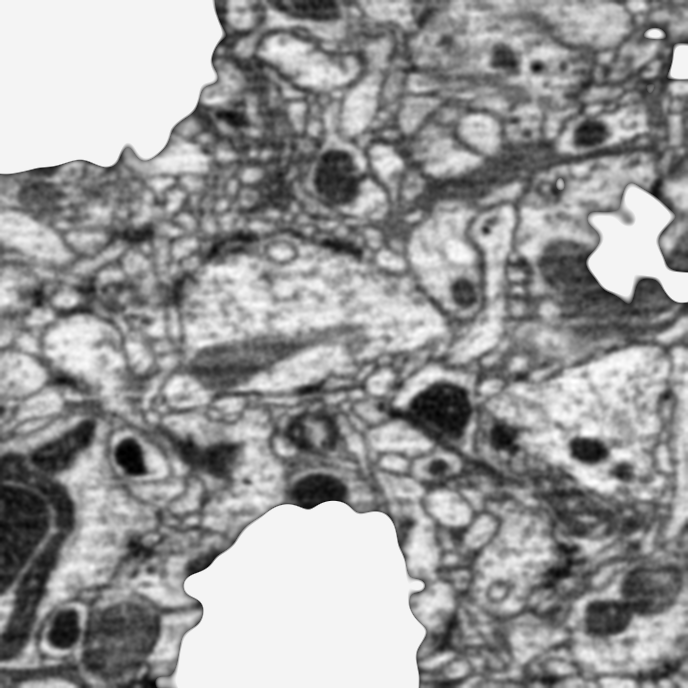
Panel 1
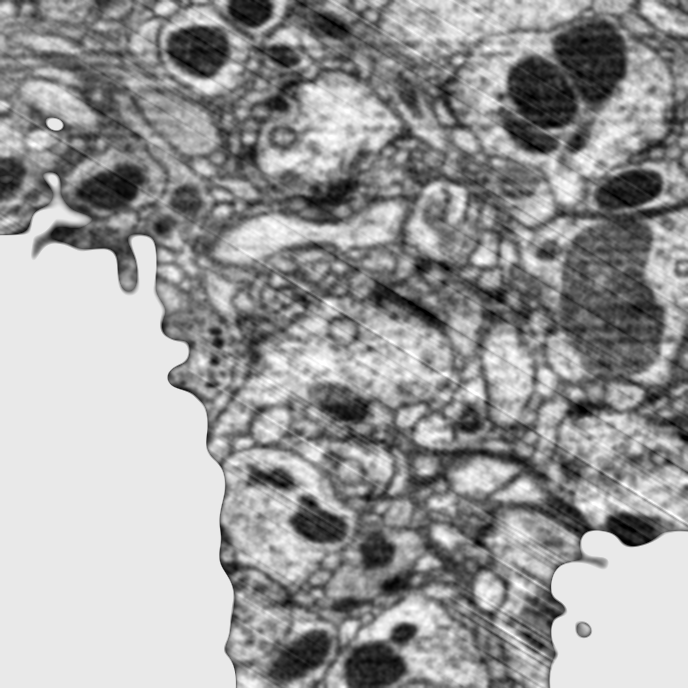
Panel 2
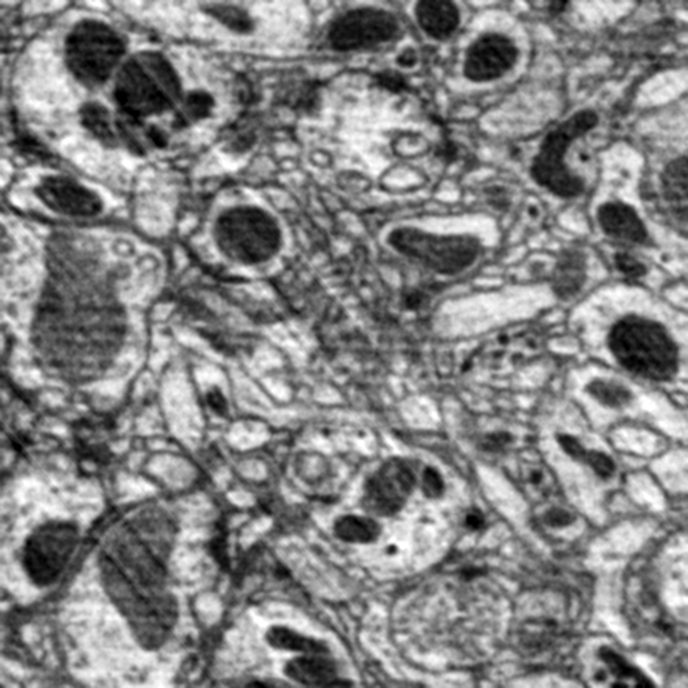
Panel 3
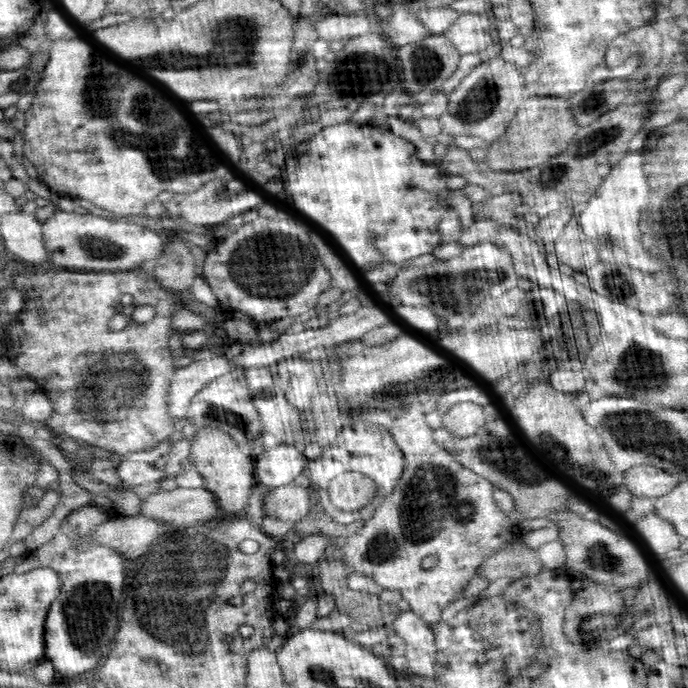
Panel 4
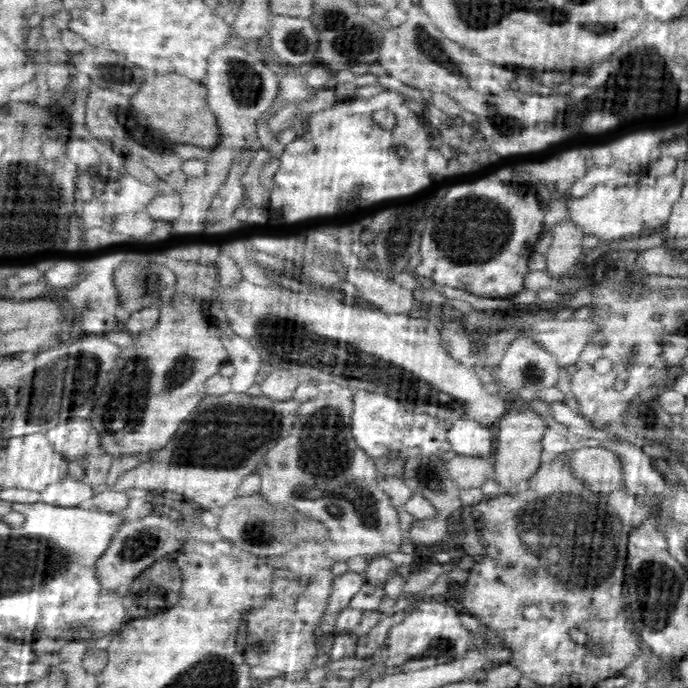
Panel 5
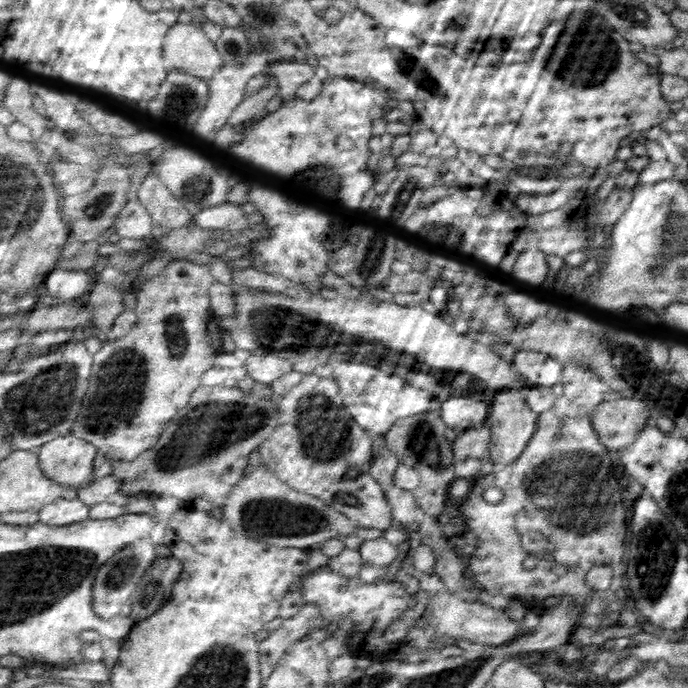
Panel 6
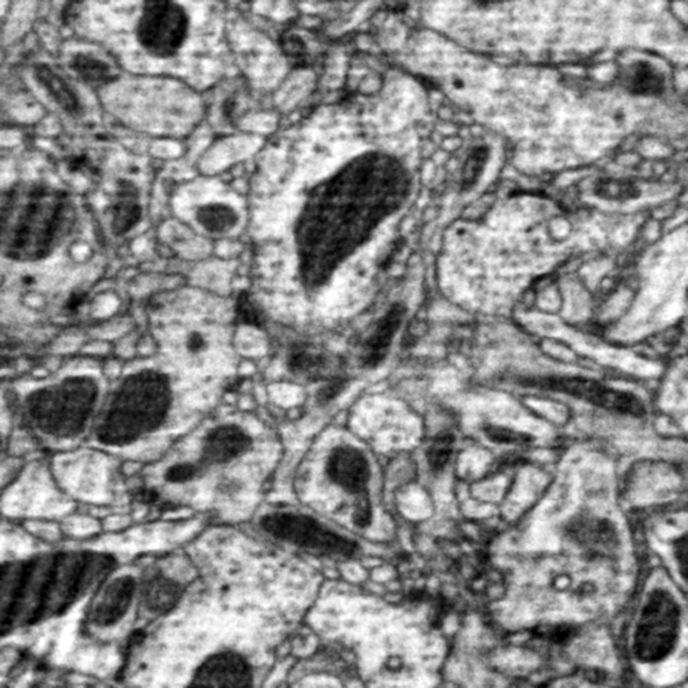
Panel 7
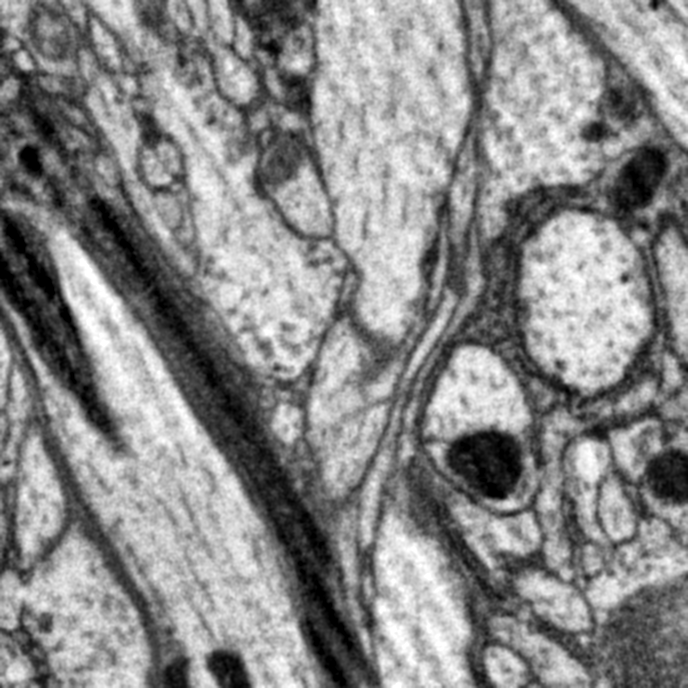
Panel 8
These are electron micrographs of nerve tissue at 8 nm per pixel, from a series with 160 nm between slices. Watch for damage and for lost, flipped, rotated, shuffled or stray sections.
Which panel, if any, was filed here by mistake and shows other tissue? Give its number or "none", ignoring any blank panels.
8

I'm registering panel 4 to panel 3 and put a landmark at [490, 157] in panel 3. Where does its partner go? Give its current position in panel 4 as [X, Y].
[486, 195]

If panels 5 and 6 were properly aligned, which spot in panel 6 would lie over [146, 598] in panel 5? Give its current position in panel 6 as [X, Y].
[148, 605]

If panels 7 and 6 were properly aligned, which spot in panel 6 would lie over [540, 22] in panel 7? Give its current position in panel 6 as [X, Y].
[480, 8]

